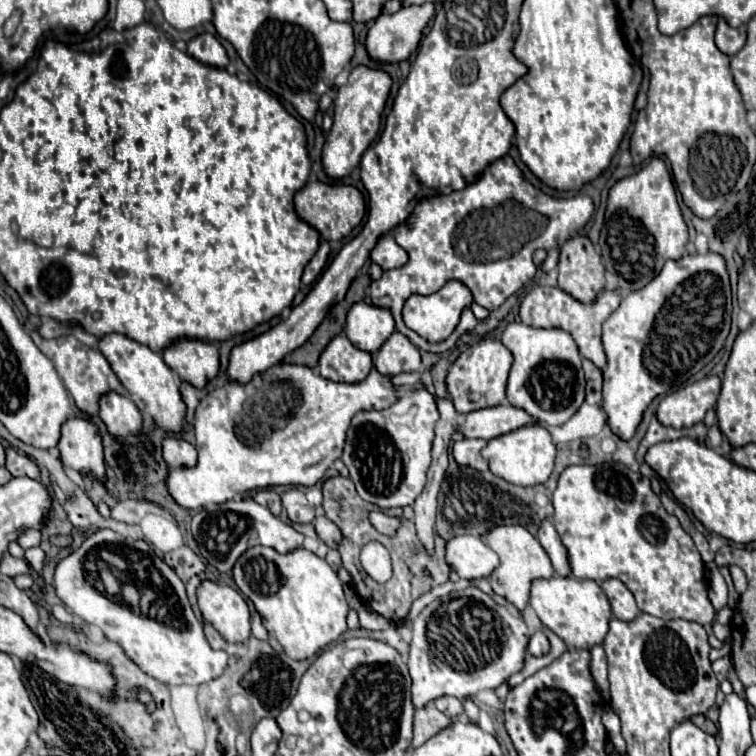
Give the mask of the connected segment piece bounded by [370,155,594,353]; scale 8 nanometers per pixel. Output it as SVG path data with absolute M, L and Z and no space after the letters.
M504 155L490 163L478 181L466 189L450 195L434 195L418 201L410 221L394 227L392 235L396 243L408 253L408 263L384 271L378 281L370 285L370 301L376 307L390 309L396 329L406 335L416 347L432 353L444 353L455 347L458 339L471 332L478 320L471 309L465 308L455 331L440 345L432 345L418 333L410 331L402 321L402 305L414 295L430 295L438 291L448 279L460 279L470 287L472 297L478 305L488 311L498 309L512 293L536 275L532 253L536 249L562 247L564 241L584 229L594 213L592 199L584 197L550 197L540 189L532 187L516 167L510 155Z

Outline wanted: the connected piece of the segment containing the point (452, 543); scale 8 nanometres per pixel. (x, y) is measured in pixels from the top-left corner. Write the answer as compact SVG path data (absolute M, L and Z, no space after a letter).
M462 535L448 541L446 563L460 579L488 579L498 567L498 555L480 537Z

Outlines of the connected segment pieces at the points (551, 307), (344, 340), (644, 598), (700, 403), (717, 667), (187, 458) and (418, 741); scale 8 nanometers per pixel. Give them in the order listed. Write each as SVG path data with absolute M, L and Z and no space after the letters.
M534 287L524 297L524 301L520 305L520 319L524 325L532 325L532 327L544 327L544 329L560 329L562 327L562 329L566 329L566 333L570 333L574 337L582 357L590 359L598 369L604 369L606 353L604 353L602 341L600 341L602 323L606 317L610 317L610 313L614 313L614 309L618 309L618 305L620 305L620 297L608 289L602 291L602 295L594 303L584 305L558 287Z
M340 333L328 343L318 363L318 371L324 379L342 383L358 383L370 373L370 369L370 353L356 349L344 333Z
M604 463L596 467L570 465L558 479L552 505L554 527L568 549L574 577L592 579L596 583L616 577L630 589L642 613L660 619L686 619L700 625L710 625L714 621L716 611L708 599L702 557L692 537L682 529L680 521L662 507L658 495L650 487L648 477L640 475L638 471L630 471L620 463Z
M710 375L704 377L676 393L664 397L658 405L658 419L668 427L692 427L702 421L706 411L716 405L720 393L720 377Z
M725 656L714 661L712 664L712 669L717 677L717 679L721 682L726 679L726 675L728 673L728 669L733 669L733 663L730 656Z
M166 437L162 445L164 461L176 469L176 467L194 467L196 465L196 449L182 437Z
M432 703L426 705L424 709L418 709L414 715L414 741L412 747L420 747L424 741L440 733L442 729L450 727L452 719L440 713Z

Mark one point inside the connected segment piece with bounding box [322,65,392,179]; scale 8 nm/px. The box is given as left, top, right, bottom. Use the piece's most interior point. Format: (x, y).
(358, 107)

